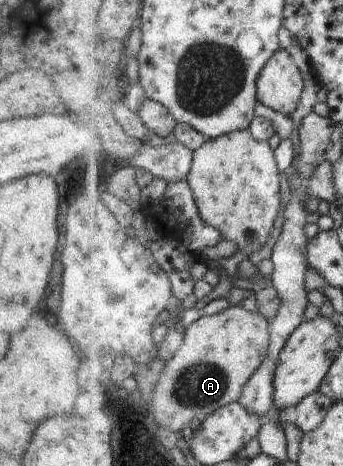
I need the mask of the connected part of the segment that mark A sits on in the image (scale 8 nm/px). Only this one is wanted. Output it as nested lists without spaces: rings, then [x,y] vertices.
[[[239,304],[238,306],[231,305],[231,307],[224,312],[219,312],[218,314],[213,314],[210,316],[203,315],[199,320],[193,322],[186,329],[185,334],[186,338],[184,345],[181,346],[181,349],[176,353],[175,358],[168,360],[166,368],[164,369],[164,374],[160,377],[160,382],[154,391],[154,403],[152,407],[158,425],[171,428],[176,433],[178,433],[178,431],[182,431],[182,429],[185,429],[185,426],[188,426],[193,419],[200,419],[203,422],[211,414],[215,414],[216,411],[220,410],[222,407],[240,401],[243,397],[245,389],[247,389],[248,383],[256,374],[256,371],[263,365],[265,359],[269,357],[269,352],[272,345],[272,322],[264,317],[260,312],[253,312],[245,309],[242,304]]]

